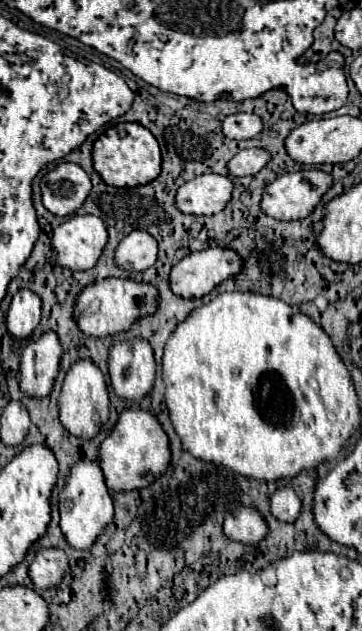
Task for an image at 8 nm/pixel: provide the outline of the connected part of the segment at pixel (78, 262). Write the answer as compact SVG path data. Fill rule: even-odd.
M71 216L53 234L57 262L71 270L89 270L97 264L107 238L107 226L101 218Z

